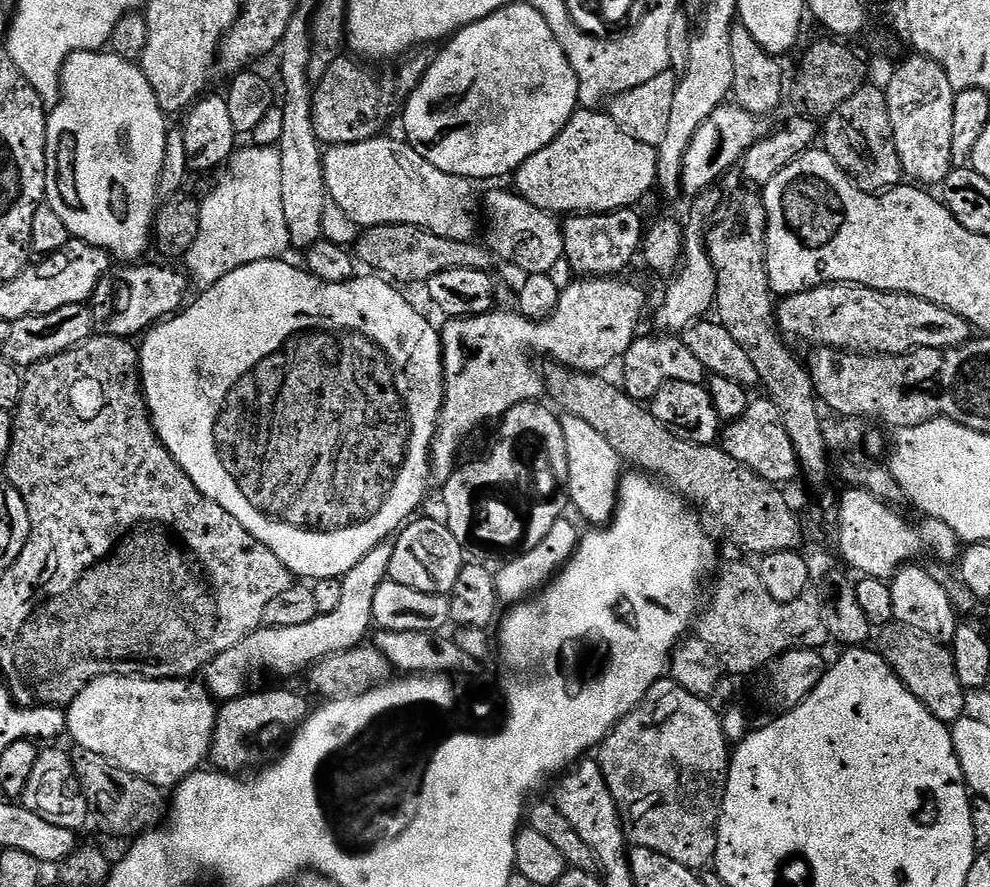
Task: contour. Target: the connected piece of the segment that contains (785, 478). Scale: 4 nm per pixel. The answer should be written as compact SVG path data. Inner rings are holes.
M753 399L746 414L736 420L727 421L722 428L722 447L735 461L742 462L754 474L777 486L787 486L795 476L801 475L794 442L790 442L790 434L786 434L786 426L782 426L782 413L770 399Z

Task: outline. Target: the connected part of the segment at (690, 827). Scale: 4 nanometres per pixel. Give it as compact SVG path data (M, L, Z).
M661 678L652 687L651 695L639 708L623 716L610 735L600 741L598 763L610 794L614 794L629 841L637 848L658 850L658 854L666 854L666 858L674 858L674 862L682 862L687 868L704 870L716 859L716 835L728 781L730 741L724 732L724 721L705 697L690 694L671 678Z

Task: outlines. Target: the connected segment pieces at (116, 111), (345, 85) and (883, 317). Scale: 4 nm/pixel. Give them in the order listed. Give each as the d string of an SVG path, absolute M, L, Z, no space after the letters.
M108 50L99 52L75 52L68 56L64 68L60 72L60 100L56 107L48 112L48 133L46 134L46 190L44 191L46 202L66 222L66 230L69 237L84 240L87 244L93 244L104 248L120 262L136 262L147 248L154 236L154 221L158 211L158 178L162 174L162 162L166 158L166 146L170 125L169 117L160 109L158 98L145 78L144 72L131 60L124 60L120 56Z
M421 46L407 53L406 58L395 66L385 67L388 69L385 70L384 77L375 76L367 68L367 63L348 54L341 54L334 62L330 62L330 70L326 70L313 91L313 126L320 144L353 144L373 140L381 135L385 131L384 123L395 116L397 119L404 101L420 84L433 59L433 49Z
M823 284L793 296L783 297L776 310L776 323L783 335L797 336L808 346L839 348L841 352L863 352L878 356L902 356L916 348L957 348L973 339L974 329L954 310L926 302L926 298L911 296L905 292L883 292L861 284Z

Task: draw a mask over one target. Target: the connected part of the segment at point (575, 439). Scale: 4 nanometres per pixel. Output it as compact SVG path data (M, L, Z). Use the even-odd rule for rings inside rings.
M563 413L560 417L566 454L568 454L568 496L569 503L580 512L581 516L592 522L594 526L607 525L615 515L619 503L619 485L623 473L624 462L606 438L594 426L587 424L582 418Z

